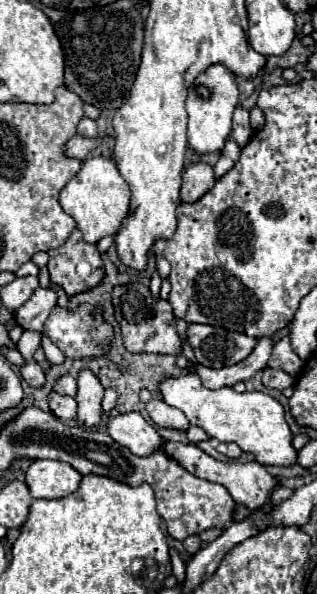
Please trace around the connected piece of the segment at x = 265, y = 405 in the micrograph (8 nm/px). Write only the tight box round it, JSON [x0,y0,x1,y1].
[160,372,298,466]

